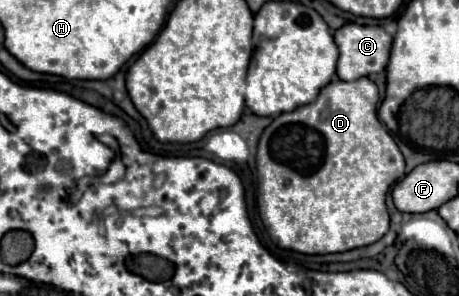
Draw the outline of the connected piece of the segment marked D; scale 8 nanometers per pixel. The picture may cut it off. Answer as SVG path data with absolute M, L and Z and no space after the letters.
M359 78L353 82L329 82L315 102L279 114L259 138L259 216L269 238L285 250L301 254L345 252L377 242L389 230L385 206L387 190L405 174L405 160L395 140L377 118L379 92L375 82Z

